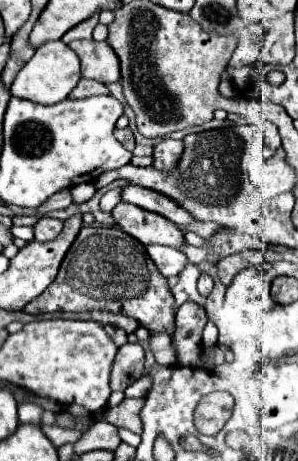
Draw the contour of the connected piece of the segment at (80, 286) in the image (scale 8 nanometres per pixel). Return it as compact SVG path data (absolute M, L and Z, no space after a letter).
M84 225L76 241L68 249L54 283L42 295L30 301L24 313L38 315L38 313L56 313L56 311L100 311L100 309L132 317L140 323L140 327L148 329L150 333L166 331L168 335L174 335L176 331L176 301L170 293L166 277L162 277L162 273L156 269L146 247L118 227Z

